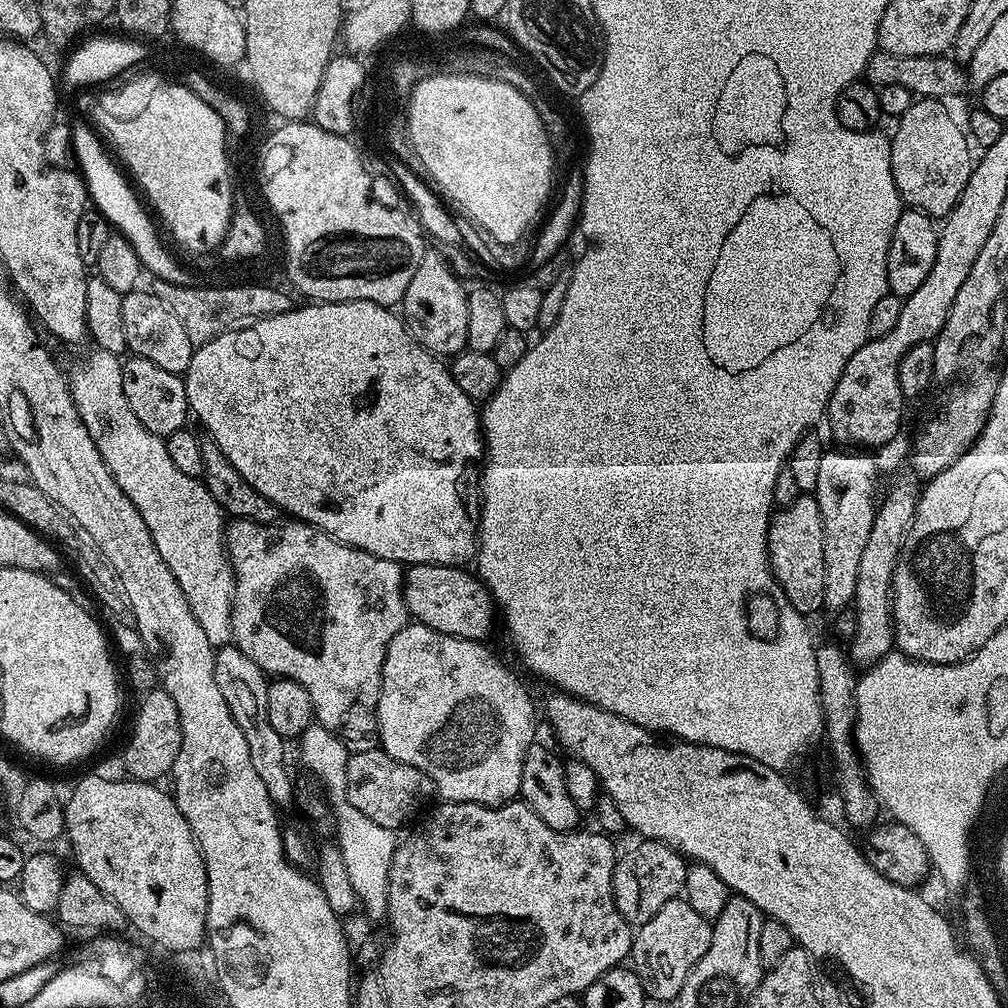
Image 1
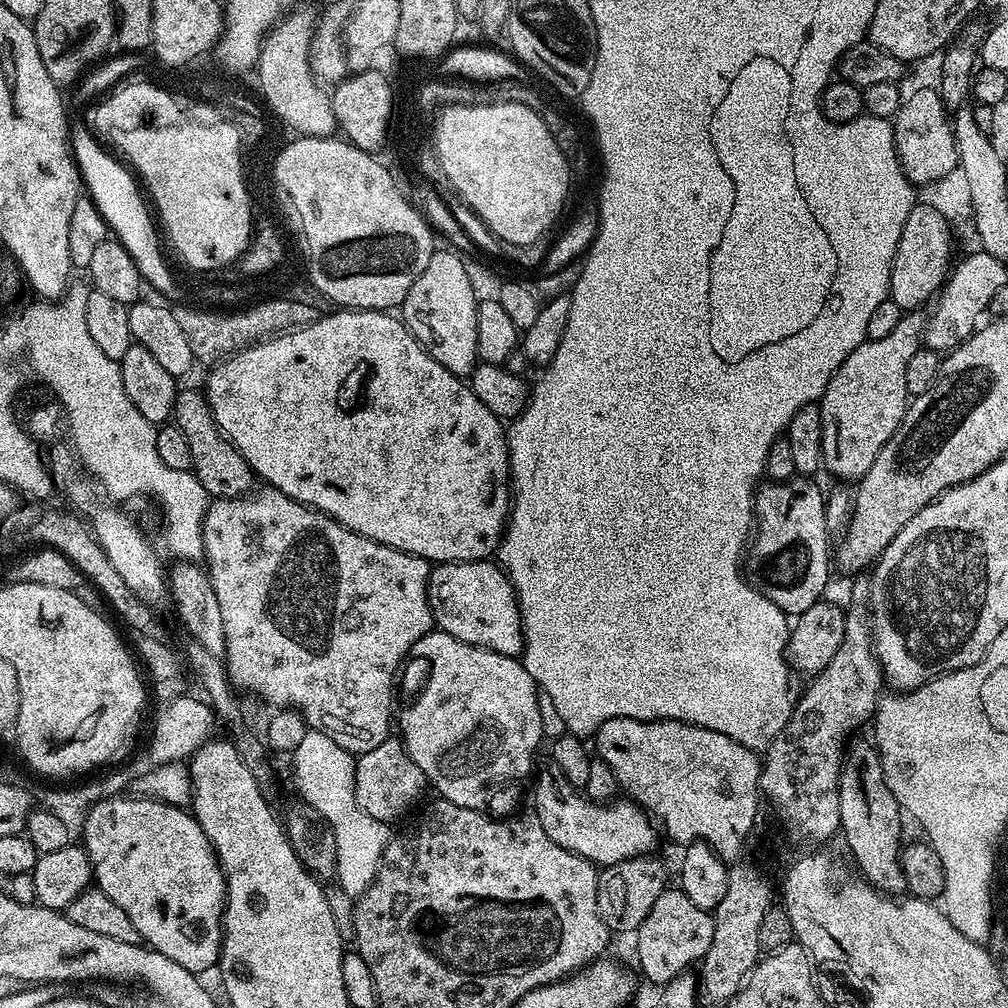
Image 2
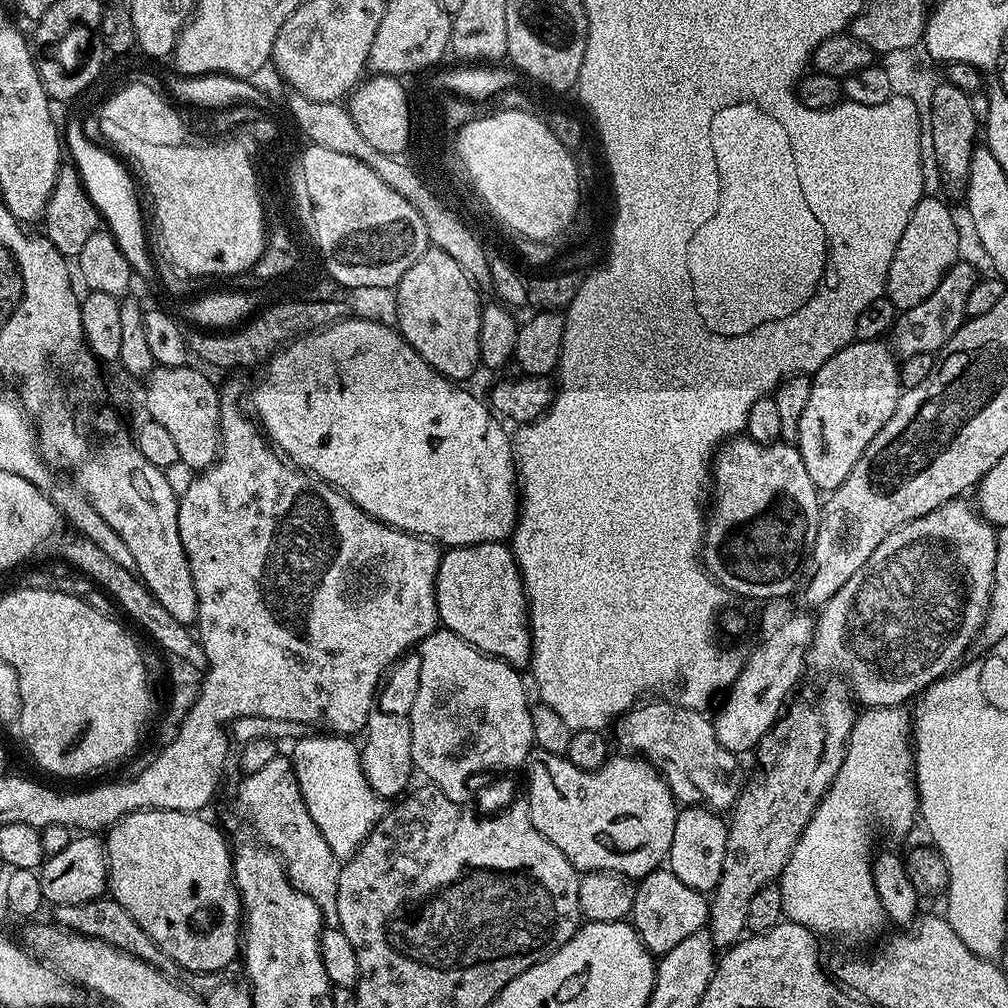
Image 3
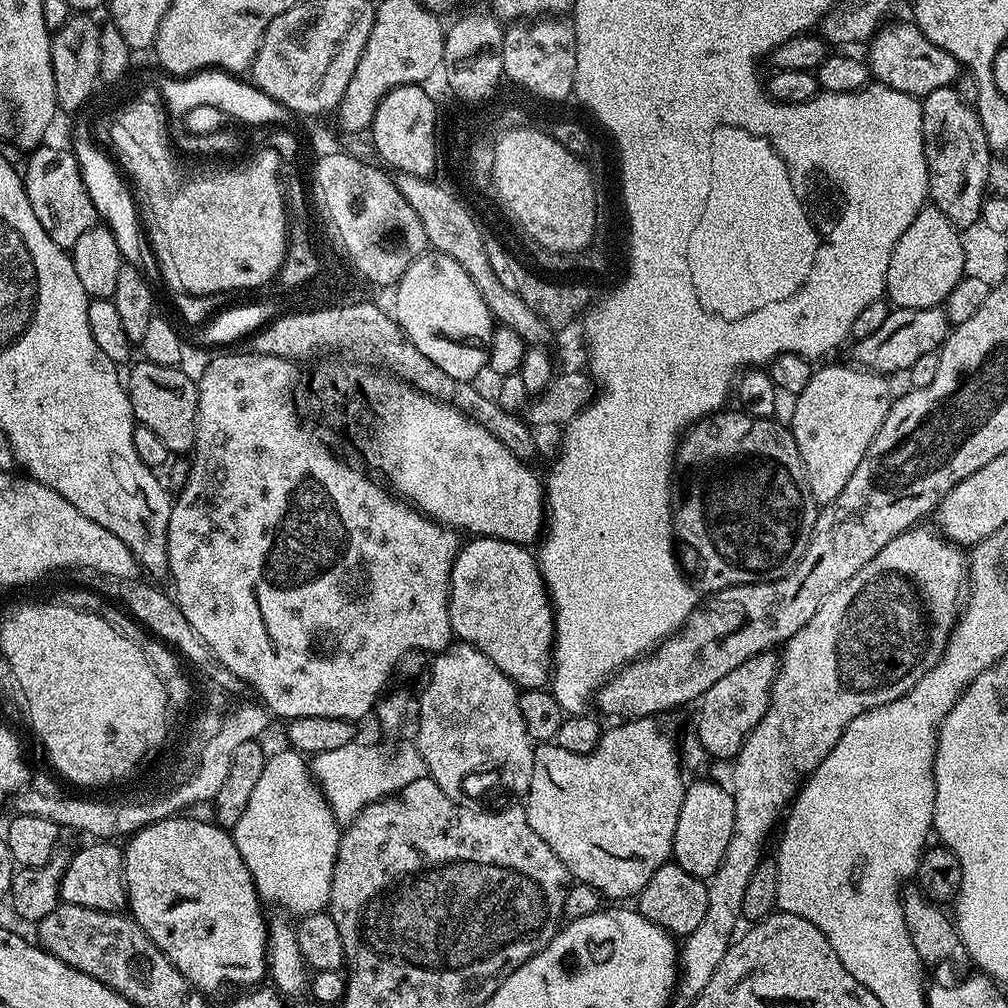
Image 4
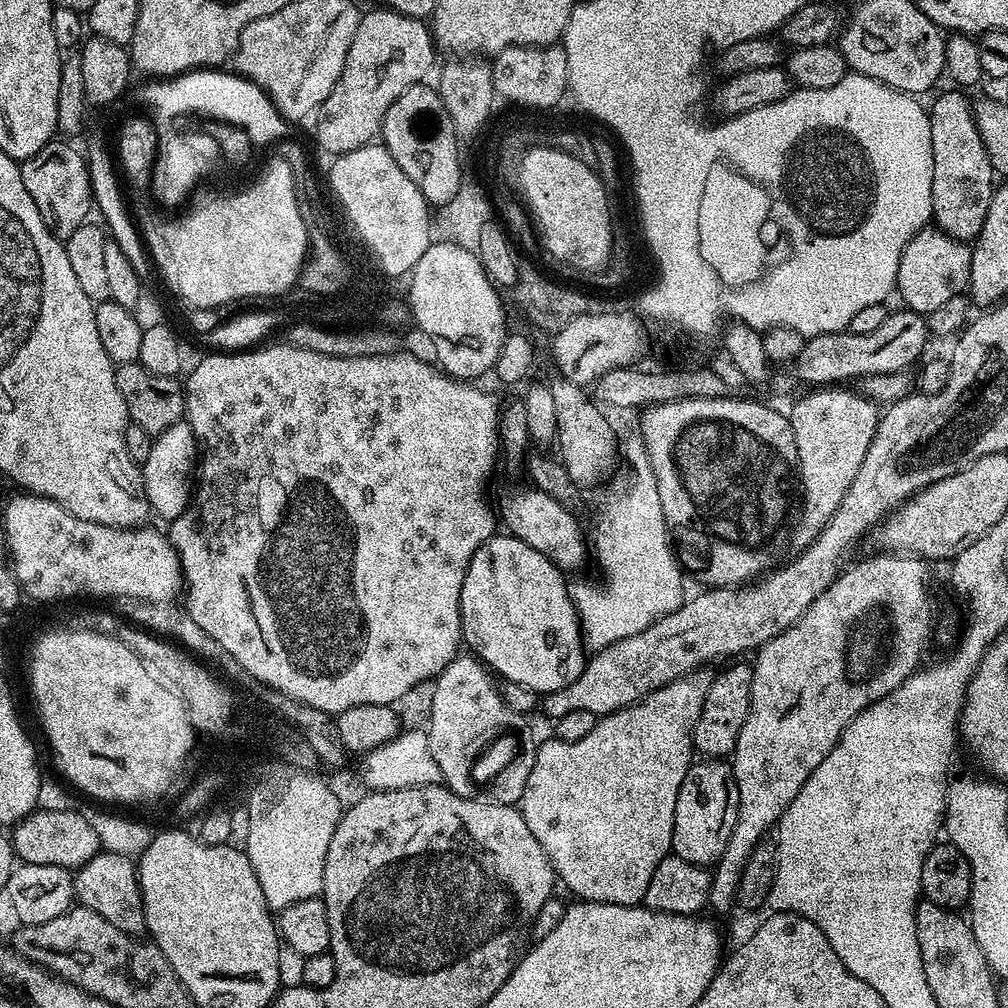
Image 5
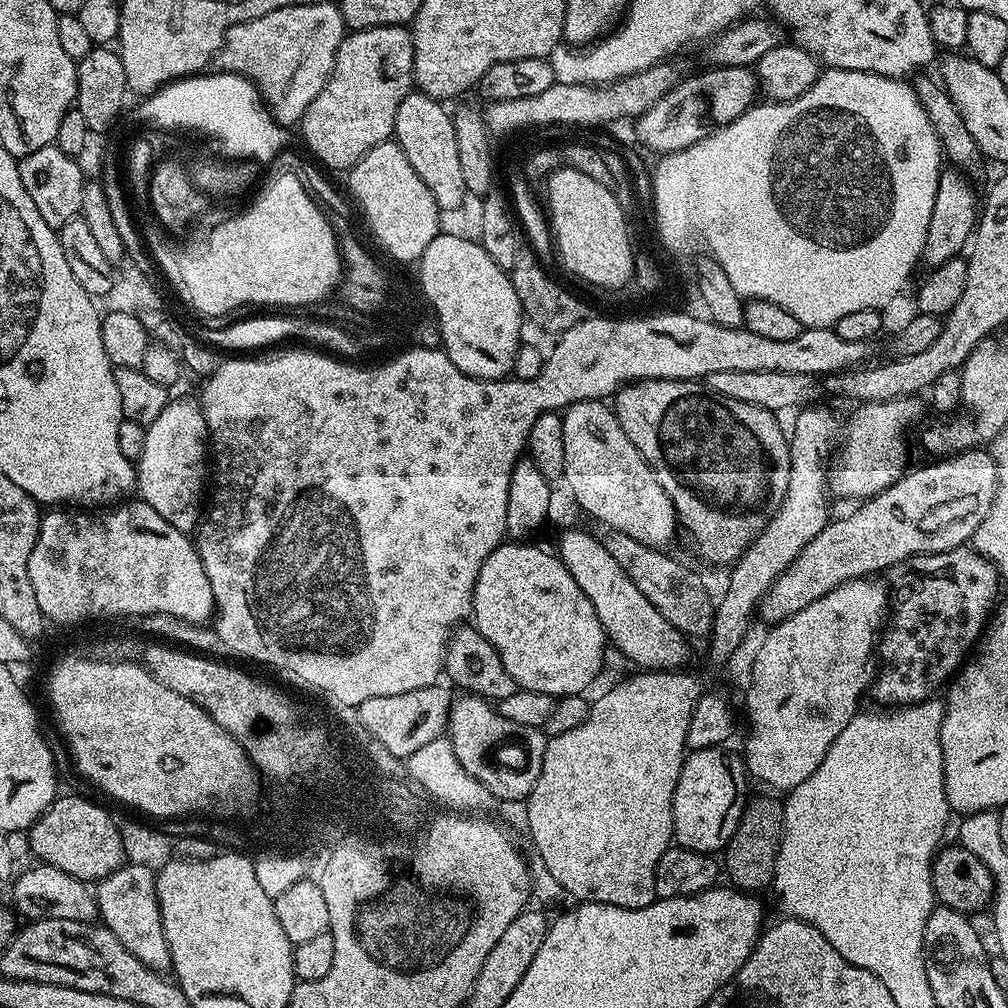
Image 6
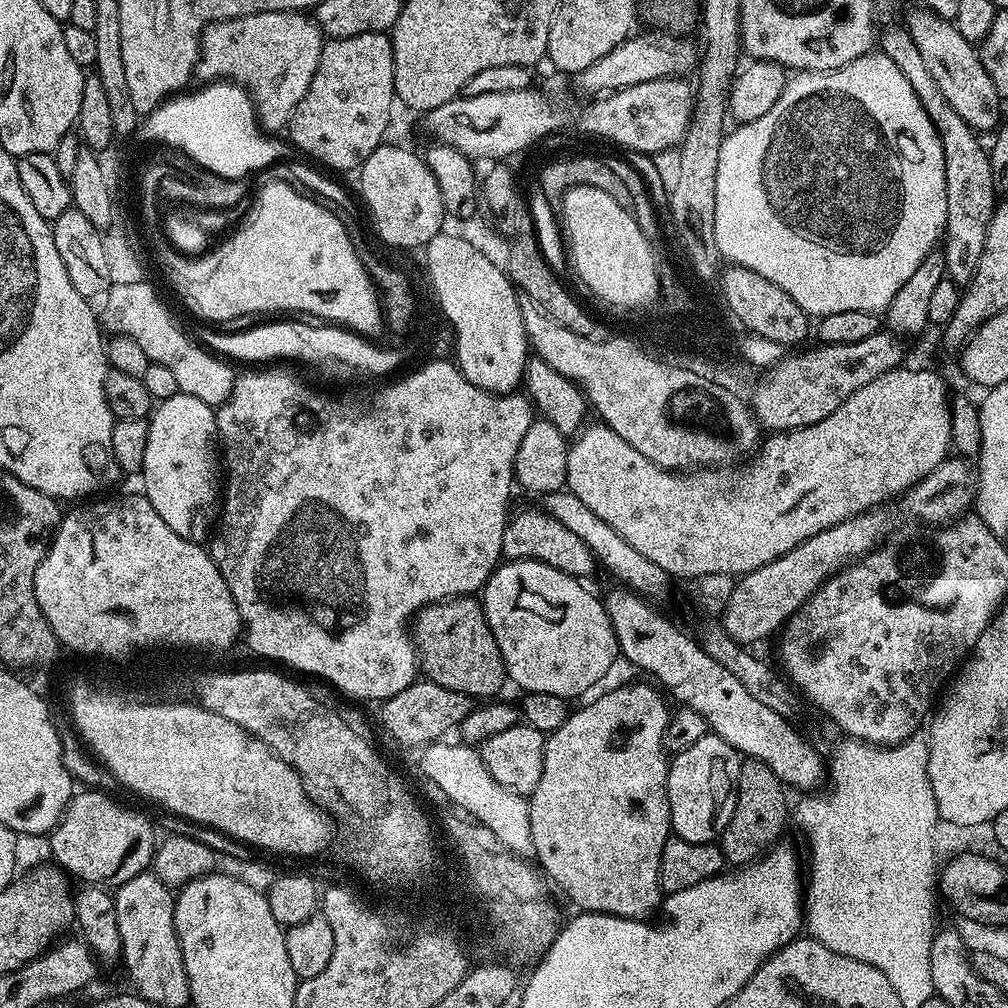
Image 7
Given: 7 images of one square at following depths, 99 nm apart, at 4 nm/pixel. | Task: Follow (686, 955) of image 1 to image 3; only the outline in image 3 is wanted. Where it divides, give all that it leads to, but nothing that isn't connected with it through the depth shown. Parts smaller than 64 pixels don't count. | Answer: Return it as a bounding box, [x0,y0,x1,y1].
[630,870,710,958]

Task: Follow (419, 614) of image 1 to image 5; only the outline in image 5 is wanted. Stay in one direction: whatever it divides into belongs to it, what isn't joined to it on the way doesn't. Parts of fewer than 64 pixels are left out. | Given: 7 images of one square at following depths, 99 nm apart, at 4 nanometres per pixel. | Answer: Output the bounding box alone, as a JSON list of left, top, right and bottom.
[460,536,586,694]

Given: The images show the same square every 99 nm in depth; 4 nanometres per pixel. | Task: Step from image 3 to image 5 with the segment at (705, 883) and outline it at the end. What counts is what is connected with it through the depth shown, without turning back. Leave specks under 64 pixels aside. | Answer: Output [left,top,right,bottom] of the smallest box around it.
[672,758,738,866]

